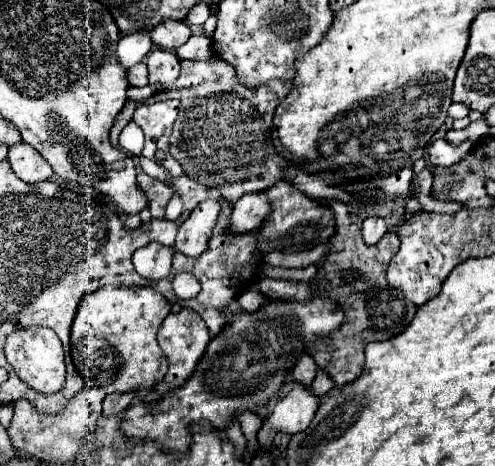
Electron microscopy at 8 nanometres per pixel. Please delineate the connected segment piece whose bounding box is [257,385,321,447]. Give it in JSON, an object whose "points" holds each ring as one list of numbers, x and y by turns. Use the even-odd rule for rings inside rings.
{"points":[[295,385,289,395,285,395,269,415,269,419,263,423,263,427,257,433,257,441,261,447,269,447,275,433,301,433,307,429,311,419,315,417,317,409,321,405,321,397,313,395,305,385]]}

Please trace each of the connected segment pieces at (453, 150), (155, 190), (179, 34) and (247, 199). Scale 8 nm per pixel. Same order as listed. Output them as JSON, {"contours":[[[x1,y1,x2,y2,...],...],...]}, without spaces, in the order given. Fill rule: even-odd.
{"contours":[[[437,139,429,145,427,153,429,153,429,161,431,165,439,165,439,167,451,167,455,163,459,163,459,159,463,159,463,155,469,155,475,147,475,141,465,141,461,147,451,147,445,139]],[[137,157,137,183,143,191,147,191,147,199,149,199,149,213,153,217,163,217,165,215,165,205,167,205,167,185,161,183,159,179,155,177,149,177,143,169,141,169,141,163,139,163,139,157]],[[163,21,151,31,151,41,157,47,163,47,167,51,175,51,191,37,189,25,183,21]],[[265,191,247,193,243,195,233,209,231,215,231,229,233,233,249,233,263,223,263,219,271,213,271,201,267,199]]]}

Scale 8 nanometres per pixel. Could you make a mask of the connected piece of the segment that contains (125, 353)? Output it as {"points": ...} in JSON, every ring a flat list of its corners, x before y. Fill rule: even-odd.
{"points":[[105,285,89,293,71,327,71,357,87,385,103,387,107,393,155,387,167,373,167,359,157,343,157,331,171,313,169,301,149,286]]}

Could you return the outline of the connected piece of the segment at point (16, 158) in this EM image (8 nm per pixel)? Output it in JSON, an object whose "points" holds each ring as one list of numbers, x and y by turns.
{"points":[[23,141,9,149,7,159,9,159,15,175,19,179,23,179,25,183,39,183,53,175,51,165,43,157,39,157,39,151,35,151,31,145,27,145]]}

